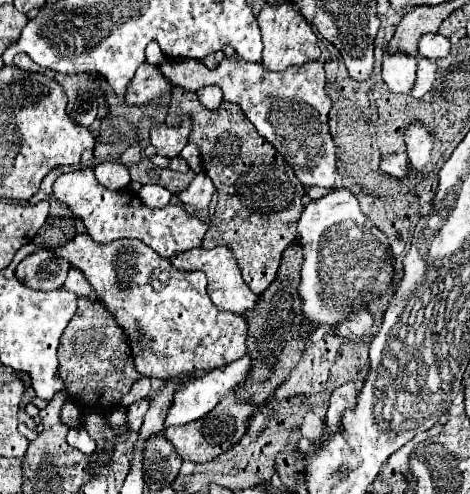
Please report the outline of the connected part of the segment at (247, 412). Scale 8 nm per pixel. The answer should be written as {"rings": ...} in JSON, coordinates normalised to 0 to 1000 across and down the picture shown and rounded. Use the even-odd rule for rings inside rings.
{"rings":[[[498,796],[485,800],[485,808],[472,808],[472,816],[451,828],[438,844],[383,860],[383,864],[353,864],[349,885],[370,901],[374,917],[383,921],[387,933],[409,933],[409,937],[438,937],[477,913],[485,913],[494,901],[502,901],[519,877],[523,877],[523,852],[536,840],[536,820],[532,816],[511,816]]]}

